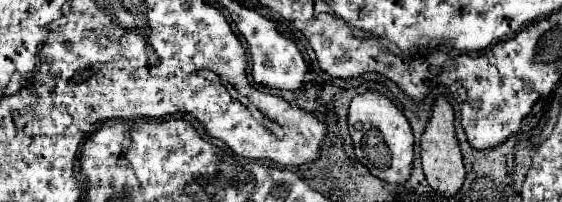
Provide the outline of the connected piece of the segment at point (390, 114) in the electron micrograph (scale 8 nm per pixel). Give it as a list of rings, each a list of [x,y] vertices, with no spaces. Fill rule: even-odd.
[[[365,92],[353,98],[349,108],[349,134],[353,138],[353,148],[357,160],[369,168],[369,172],[389,184],[403,184],[411,176],[413,168],[413,132],[399,108],[391,100],[377,92]]]

